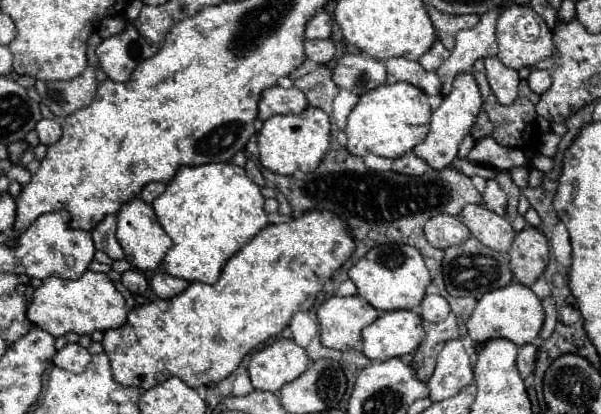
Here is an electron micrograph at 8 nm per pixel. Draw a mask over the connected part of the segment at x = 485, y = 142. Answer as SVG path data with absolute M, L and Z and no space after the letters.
M481 138L467 156L469 162L485 164L497 170L511 170L515 166L529 166L529 160L519 148L507 148L497 144L493 138Z

